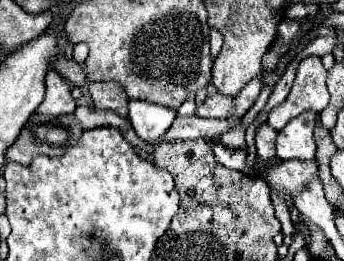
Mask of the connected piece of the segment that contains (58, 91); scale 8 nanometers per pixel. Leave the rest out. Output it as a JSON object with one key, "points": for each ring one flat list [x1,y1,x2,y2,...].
{"points":[[49,71,45,77,45,89,47,95,43,103,39,105,37,113,47,113,47,115,65,115,73,113,75,109,75,99,71,97,71,91,63,77,57,71]]}

